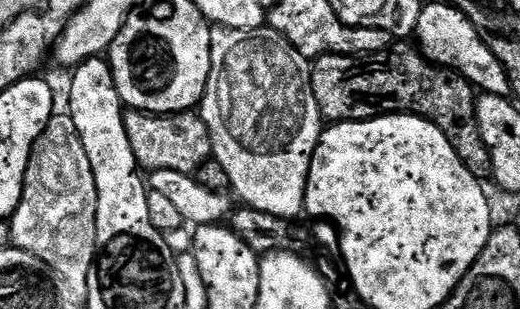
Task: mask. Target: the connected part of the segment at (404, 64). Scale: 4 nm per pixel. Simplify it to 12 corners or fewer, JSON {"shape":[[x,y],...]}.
{"shape":[[417,44],[325,53],[310,78],[327,122],[414,113],[474,177],[493,174],[474,86]]}

